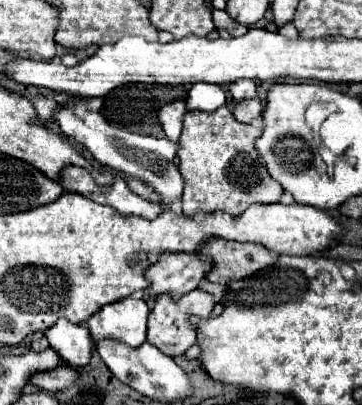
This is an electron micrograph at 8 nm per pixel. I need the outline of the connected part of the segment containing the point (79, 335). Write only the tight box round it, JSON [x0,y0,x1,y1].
[45,319,93,367]

